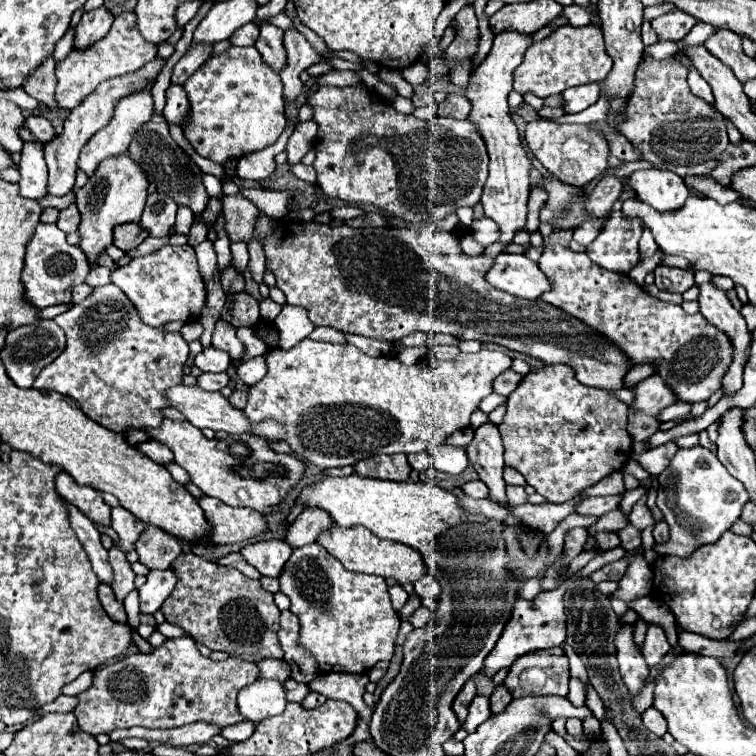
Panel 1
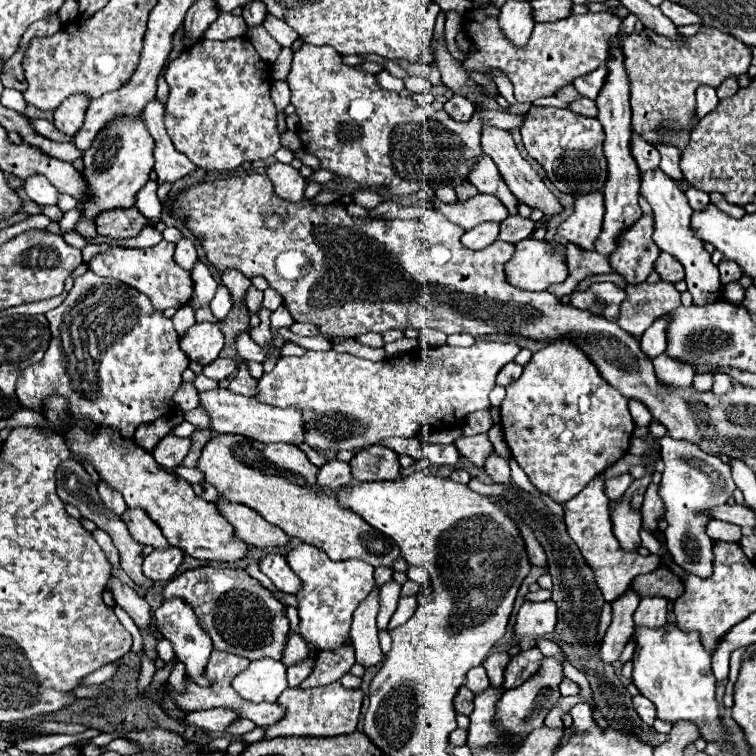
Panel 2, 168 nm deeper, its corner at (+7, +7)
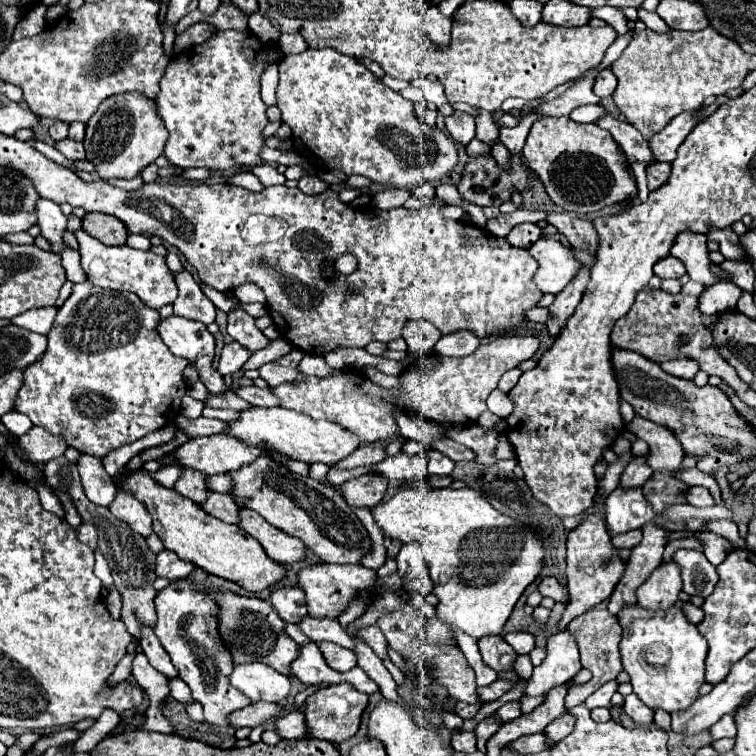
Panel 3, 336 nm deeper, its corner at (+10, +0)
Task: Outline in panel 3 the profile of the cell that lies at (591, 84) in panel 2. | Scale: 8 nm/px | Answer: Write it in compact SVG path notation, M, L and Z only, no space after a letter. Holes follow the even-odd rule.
M602 69L598 73L598 77L596 77L596 81L594 81L594 87L592 87L594 95L598 95L600 99L604 99L604 97L610 97L614 93L614 89L616 89L616 77L614 77L614 73L610 69Z

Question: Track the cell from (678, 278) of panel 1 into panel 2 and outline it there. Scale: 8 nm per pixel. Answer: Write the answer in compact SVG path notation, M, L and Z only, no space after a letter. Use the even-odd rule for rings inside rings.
M661 252L661 256L657 258L657 262L655 262L655 272L659 272L661 280L671 282L671 284L683 280L683 276L685 276L685 272L683 272L683 268L681 268L681 262L679 262L677 258L665 254L665 252Z

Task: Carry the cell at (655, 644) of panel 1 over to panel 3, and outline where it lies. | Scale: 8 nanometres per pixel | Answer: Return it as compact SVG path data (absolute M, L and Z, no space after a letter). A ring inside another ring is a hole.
M670 561L660 565L642 587L638 587L638 605L648 611L668 611L676 601L682 589L680 567Z

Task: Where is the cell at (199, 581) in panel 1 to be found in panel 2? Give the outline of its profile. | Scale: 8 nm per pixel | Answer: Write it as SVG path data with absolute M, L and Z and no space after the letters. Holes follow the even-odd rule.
M211 566L187 570L165 586L163 596L165 598L179 596L193 606L199 624L211 636L215 650L237 654L249 660L259 660L265 656L273 660L281 660L289 634L289 620L285 616L285 606L279 600L275 600L273 594L269 594L269 590L265 590L245 570L211 568ZM197 582L209 584L209 596L207 596L209 600L205 598L205 616L203 616L203 600L193 592Z

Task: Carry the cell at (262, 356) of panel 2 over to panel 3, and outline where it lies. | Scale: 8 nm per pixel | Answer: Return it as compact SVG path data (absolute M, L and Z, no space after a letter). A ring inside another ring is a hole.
M292 349L288 355L276 359L276 361L270 361L270 363L264 363L258 371L260 371L260 377L270 385L278 385L278 383L286 383L286 381L294 381L294 375L298 375L298 363L300 359L304 357L302 351L298 349Z

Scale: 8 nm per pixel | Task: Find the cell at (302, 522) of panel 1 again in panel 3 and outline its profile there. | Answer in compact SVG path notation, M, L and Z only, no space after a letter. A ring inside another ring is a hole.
M386 443L362 445L362 447L358 447L354 453L350 453L348 457L344 457L342 461L334 463L334 465L332 465L332 469L346 471L346 469L354 469L354 467L368 467L368 465L376 465L376 463L380 463L380 461L386 457L384 447L386 447Z

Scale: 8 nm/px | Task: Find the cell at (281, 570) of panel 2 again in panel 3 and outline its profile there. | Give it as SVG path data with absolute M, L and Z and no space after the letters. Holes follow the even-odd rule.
M278 587L270 595L270 603L284 621L298 623L302 617L306 617L306 601L300 587Z

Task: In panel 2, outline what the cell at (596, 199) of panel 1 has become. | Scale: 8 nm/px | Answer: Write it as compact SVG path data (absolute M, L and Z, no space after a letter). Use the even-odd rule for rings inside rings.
M593 192L575 200L573 214L557 228L559 236L567 242L583 248L595 250L595 240L603 228L603 194Z

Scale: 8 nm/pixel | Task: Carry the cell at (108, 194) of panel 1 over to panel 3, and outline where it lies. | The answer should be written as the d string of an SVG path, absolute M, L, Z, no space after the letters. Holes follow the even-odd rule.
M114 95L100 103L94 117L86 123L86 159L94 163L100 179L134 179L162 153L166 129L154 111L154 103L140 95Z

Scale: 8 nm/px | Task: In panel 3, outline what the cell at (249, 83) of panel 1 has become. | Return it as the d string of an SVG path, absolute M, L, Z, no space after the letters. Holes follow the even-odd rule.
M220 31L204 45L196 45L174 55L164 77L160 79L160 93L156 99L158 117L170 133L164 147L164 157L180 167L204 167L214 171L256 167L264 163L260 153L266 145L262 131L268 123L268 117L266 105L260 99L260 75L266 65L266 53L260 49L258 39L252 33L242 31Z

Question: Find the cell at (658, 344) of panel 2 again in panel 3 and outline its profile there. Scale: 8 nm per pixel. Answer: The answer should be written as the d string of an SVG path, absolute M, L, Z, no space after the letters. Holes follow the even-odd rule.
M716 281L714 285L706 287L704 293L700 295L700 311L704 311L704 315L718 315L722 311L734 309L736 301L740 297L742 289L736 287L734 283L724 283L724 281Z

